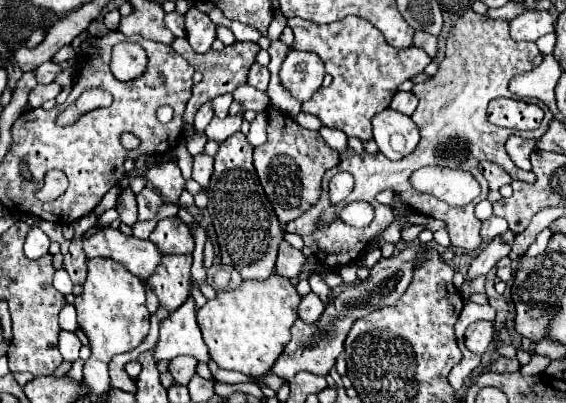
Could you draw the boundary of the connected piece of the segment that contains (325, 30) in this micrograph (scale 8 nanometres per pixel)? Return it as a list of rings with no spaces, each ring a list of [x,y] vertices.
[[[347,16],[331,24],[313,24],[303,18],[289,18],[287,24],[295,34],[291,48],[317,54],[333,76],[333,86],[319,88],[311,100],[301,106],[301,110],[319,116],[325,126],[339,128],[347,136],[359,136],[361,140],[371,138],[373,116],[389,108],[399,84],[421,74],[431,62],[421,48],[409,46],[405,50],[397,50],[389,46],[373,24],[357,16]]]

